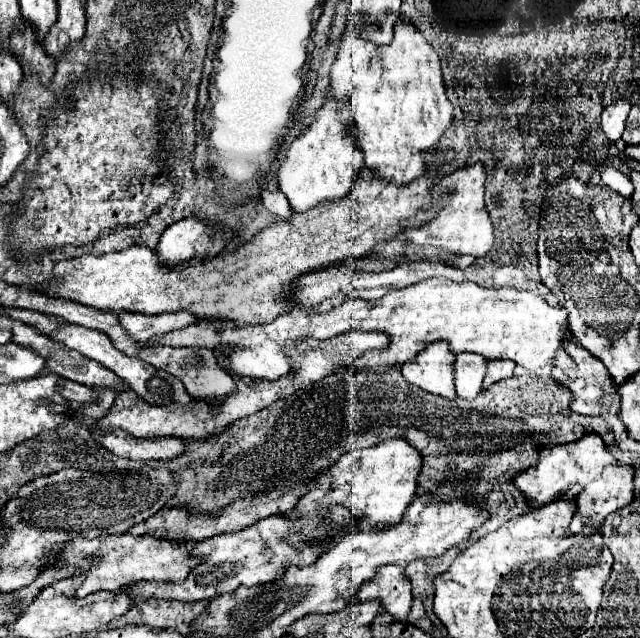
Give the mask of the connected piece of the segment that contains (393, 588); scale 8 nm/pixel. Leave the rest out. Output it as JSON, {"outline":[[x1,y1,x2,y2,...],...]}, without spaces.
{"outline":[[397,566,381,568,381,572,377,572,377,576,361,585,355,597,357,602,379,598,381,606,383,606,381,612,391,614,395,622,407,620,411,600,413,600,411,584,405,578,403,568,397,568]]}

